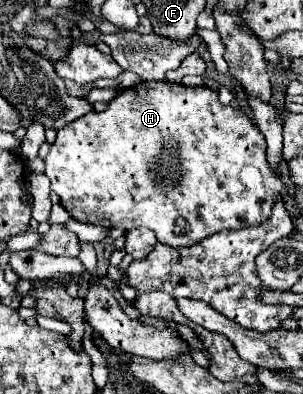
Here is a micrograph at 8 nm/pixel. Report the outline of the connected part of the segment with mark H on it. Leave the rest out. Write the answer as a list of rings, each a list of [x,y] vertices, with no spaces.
[[[141,82],[137,86],[131,86],[127,90],[121,90],[107,106],[105,112],[89,112],[87,116],[67,124],[65,128],[57,130],[57,138],[51,144],[49,154],[45,156],[45,176],[51,180],[51,190],[61,198],[61,206],[67,210],[67,214],[73,220],[97,224],[107,230],[119,228],[123,232],[129,232],[133,228],[149,228],[155,232],[157,242],[167,246],[191,246],[211,234],[217,234],[221,230],[235,230],[245,228],[247,224],[261,224],[271,214],[271,206],[275,198],[279,198],[279,192],[283,190],[283,182],[271,172],[267,158],[265,158],[265,138],[257,124],[251,122],[247,114],[241,110],[235,110],[231,106],[223,106],[217,100],[217,92],[207,86],[185,86],[179,82]]]

